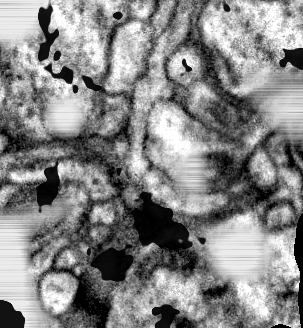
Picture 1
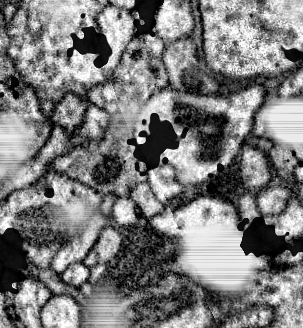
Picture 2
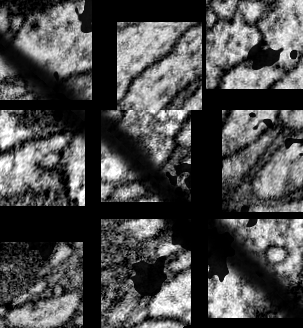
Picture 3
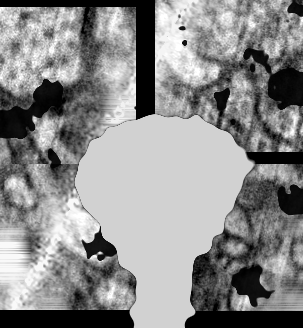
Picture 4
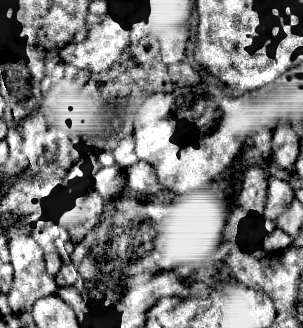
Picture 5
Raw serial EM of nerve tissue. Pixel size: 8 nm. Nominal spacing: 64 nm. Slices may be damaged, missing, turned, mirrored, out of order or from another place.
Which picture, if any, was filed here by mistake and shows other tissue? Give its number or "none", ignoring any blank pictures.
3

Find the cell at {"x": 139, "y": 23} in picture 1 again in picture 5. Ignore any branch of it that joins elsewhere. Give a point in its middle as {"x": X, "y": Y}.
{"x": 109, "y": 37}

